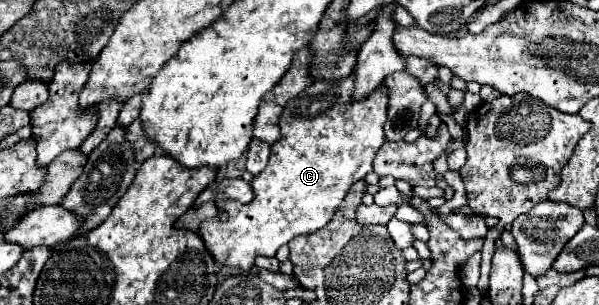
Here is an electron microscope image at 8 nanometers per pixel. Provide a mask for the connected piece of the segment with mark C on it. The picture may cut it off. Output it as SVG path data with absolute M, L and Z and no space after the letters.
M353 75L343 81L315 81L299 97L287 101L279 117L281 139L271 145L271 157L267 167L253 177L253 201L239 205L233 201L215 201L219 211L227 211L227 219L207 219L199 225L199 237L207 251L215 255L215 261L249 271L255 265L255 257L275 257L275 251L289 243L293 237L309 235L327 225L351 189L351 185L373 171L373 155L385 143L383 125L387 117L387 89L381 87L363 101L353 101Z

